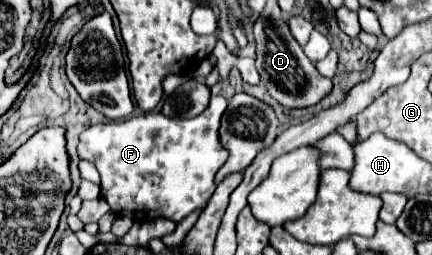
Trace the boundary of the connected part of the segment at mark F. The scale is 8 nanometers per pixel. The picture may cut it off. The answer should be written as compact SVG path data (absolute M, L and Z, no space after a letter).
M212 95L210 105L192 119L172 119L162 113L146 113L122 121L92 125L80 135L78 153L96 163L102 177L102 197L116 215L132 219L164 217L180 223L196 209L204 209L212 197L214 175L228 159L218 129L226 99Z

